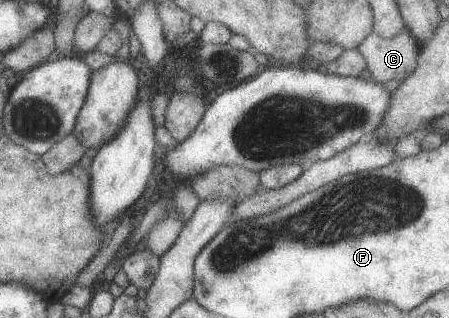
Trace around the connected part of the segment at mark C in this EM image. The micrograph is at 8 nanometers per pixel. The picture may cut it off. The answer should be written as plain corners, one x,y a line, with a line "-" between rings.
404,28
391,39
372,32
356,50
366,59
366,67
375,82
383,83
406,80
416,70
420,47
411,31

